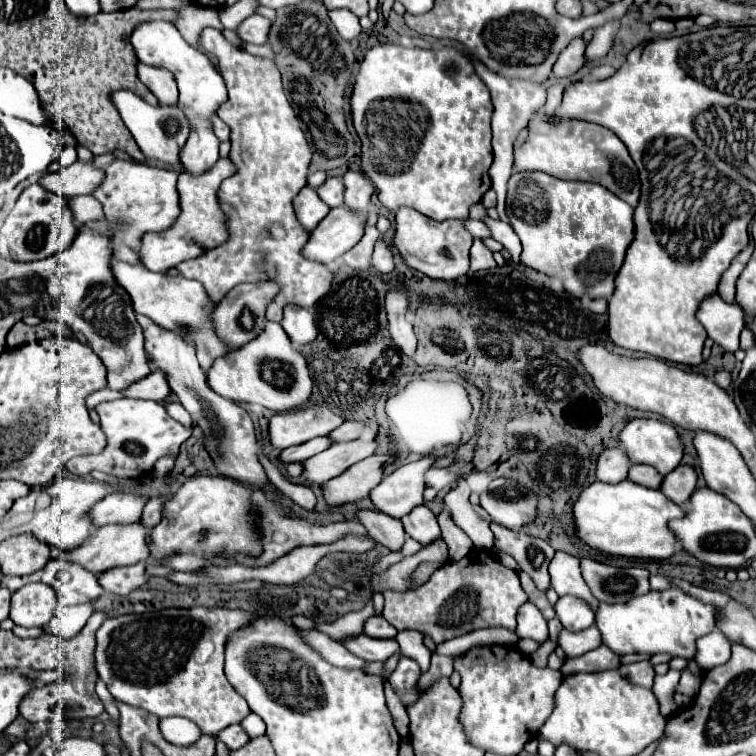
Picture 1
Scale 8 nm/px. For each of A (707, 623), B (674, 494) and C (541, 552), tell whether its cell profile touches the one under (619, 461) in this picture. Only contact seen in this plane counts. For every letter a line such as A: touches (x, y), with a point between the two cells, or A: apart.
A: apart
B: apart
C: apart

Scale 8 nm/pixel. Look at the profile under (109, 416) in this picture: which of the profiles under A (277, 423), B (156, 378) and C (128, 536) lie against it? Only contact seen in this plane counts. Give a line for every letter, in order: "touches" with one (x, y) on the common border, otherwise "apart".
A: apart
B: touches (142, 398)
C: apart

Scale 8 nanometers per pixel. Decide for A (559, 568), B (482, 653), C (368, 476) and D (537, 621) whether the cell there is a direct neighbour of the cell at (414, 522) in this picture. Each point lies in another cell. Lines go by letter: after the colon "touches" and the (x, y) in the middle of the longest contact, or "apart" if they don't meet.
A: apart
B: apart
C: apart
D: apart

